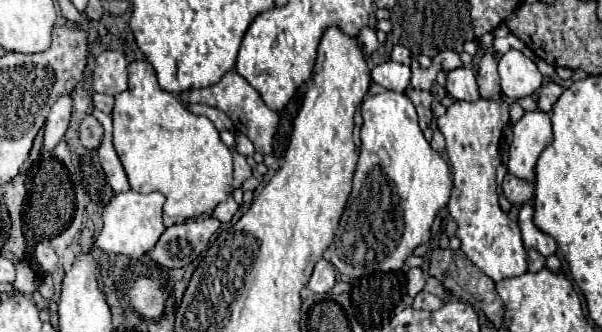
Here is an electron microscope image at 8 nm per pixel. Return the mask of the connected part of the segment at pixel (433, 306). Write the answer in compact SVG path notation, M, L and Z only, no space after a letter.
M419 292L413 298L413 308L417 308L417 310L439 310L441 306L443 306L443 300L429 292Z

